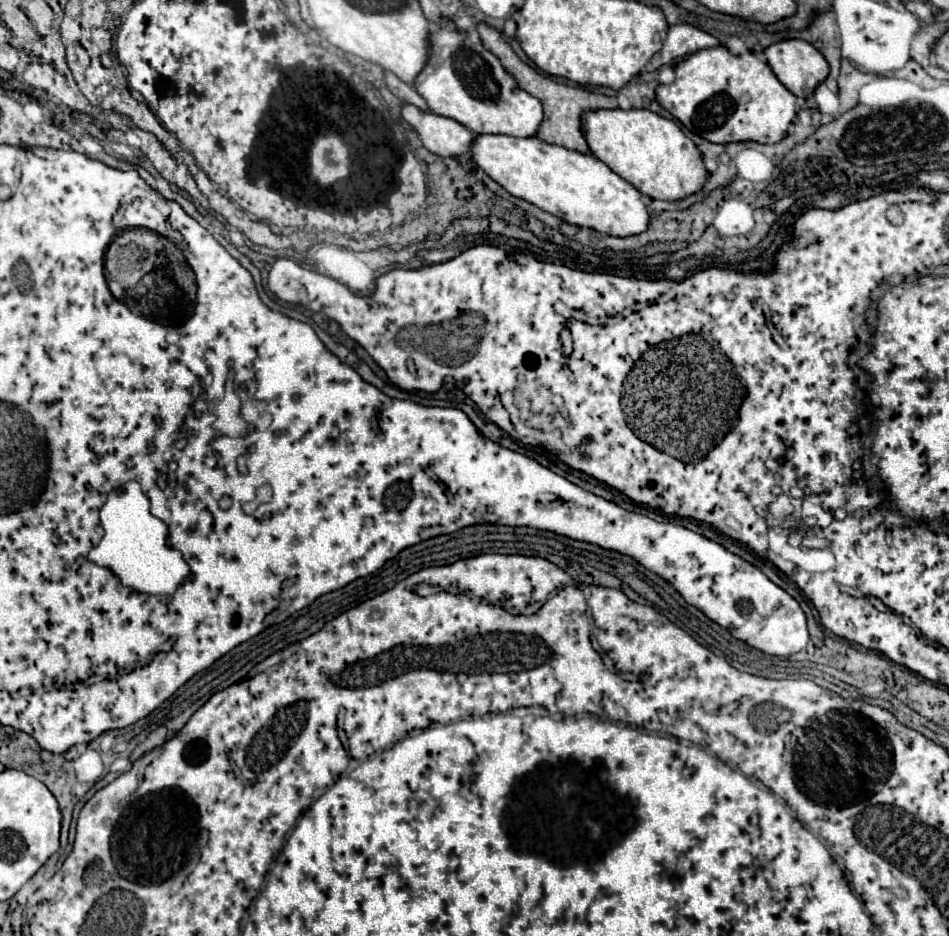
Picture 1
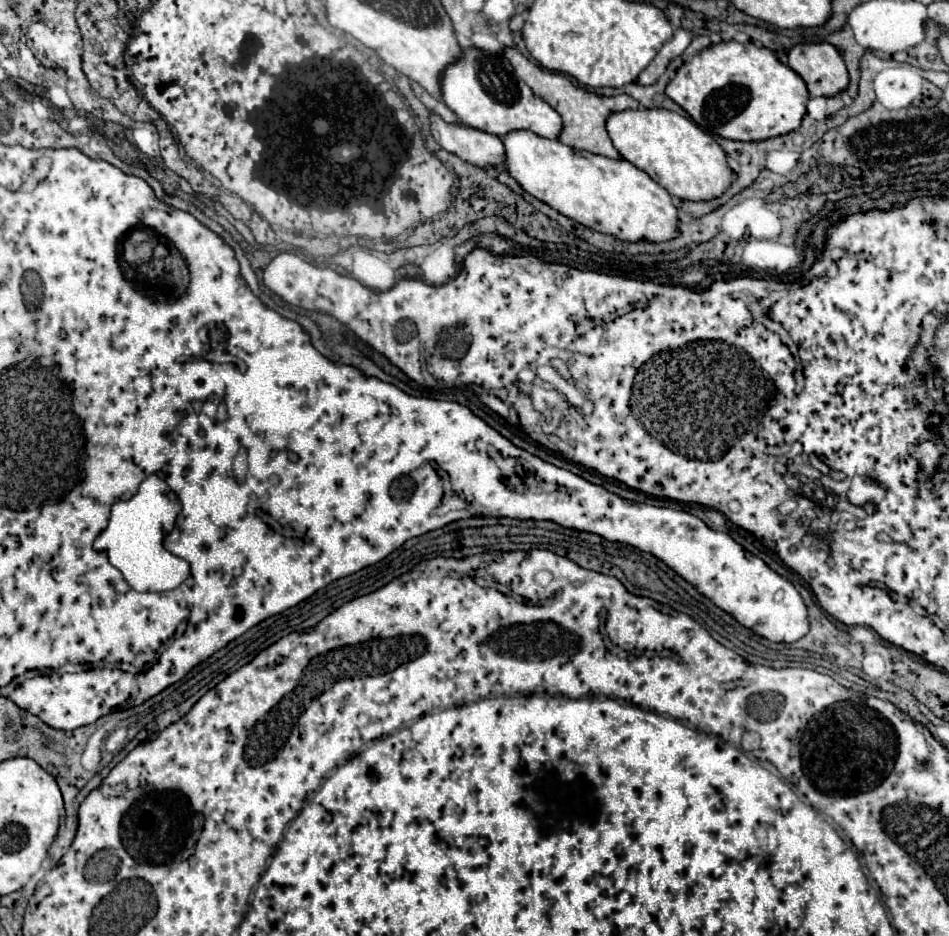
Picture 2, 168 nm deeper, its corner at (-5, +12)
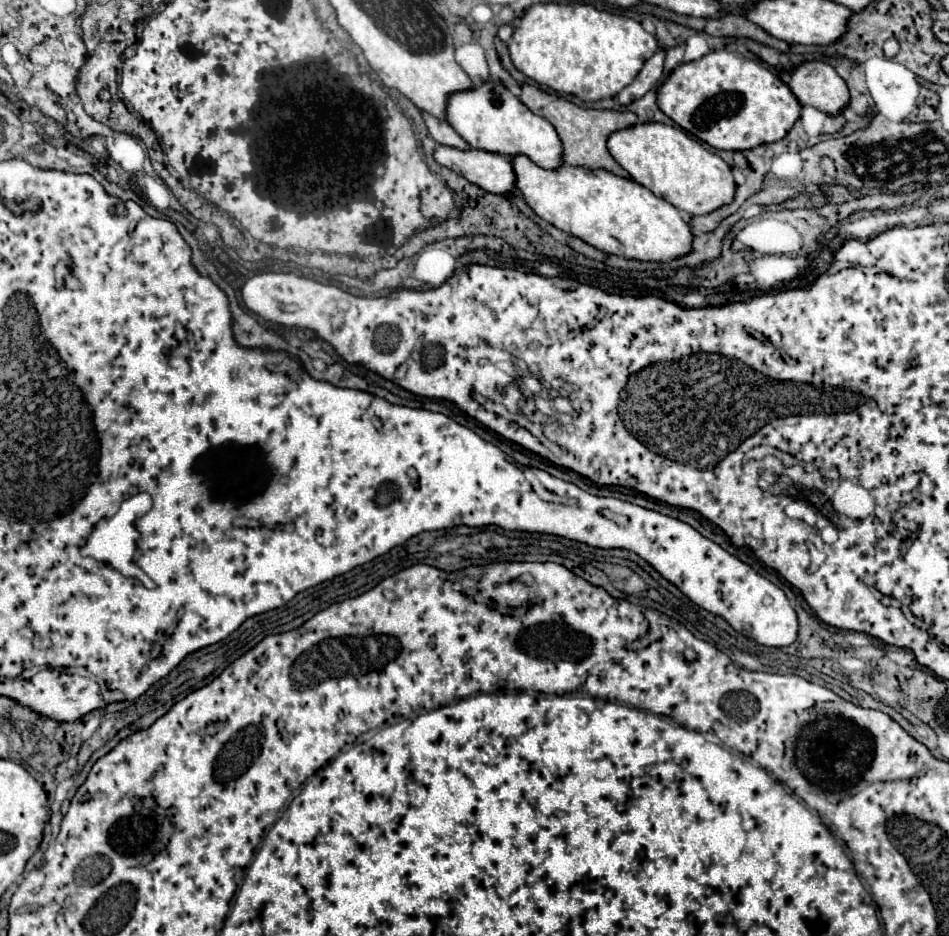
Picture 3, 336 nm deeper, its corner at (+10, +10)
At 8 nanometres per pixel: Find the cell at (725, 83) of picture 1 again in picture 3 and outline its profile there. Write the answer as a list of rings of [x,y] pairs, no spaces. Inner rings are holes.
[[[726,49],[712,51],[692,63],[680,63],[658,89],[658,107],[684,131],[724,151],[744,151],[784,139],[802,109],[770,65],[750,51],[730,53]]]

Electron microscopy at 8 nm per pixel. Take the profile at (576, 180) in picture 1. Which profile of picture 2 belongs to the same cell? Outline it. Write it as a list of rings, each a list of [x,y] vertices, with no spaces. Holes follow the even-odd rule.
[[[527,129],[511,131],[503,137],[505,145],[505,165],[509,175],[533,197],[547,203],[561,215],[571,217],[573,221],[587,225],[601,233],[611,233],[621,241],[669,241],[677,233],[677,207],[671,201],[671,195],[657,185],[645,171],[637,169],[625,159],[609,159],[595,155],[583,149],[571,149],[557,139],[539,137]]]

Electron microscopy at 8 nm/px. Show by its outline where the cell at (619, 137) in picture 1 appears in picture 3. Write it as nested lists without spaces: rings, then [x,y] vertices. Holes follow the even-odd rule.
[[[642,123],[616,131],[608,139],[610,155],[630,173],[630,177],[660,195],[686,215],[706,215],[718,207],[730,205],[736,193],[736,181],[728,163],[706,151],[700,141],[678,127],[664,123]]]

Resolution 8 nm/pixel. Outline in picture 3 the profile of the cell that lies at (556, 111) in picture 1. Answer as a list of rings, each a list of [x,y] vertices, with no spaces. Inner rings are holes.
[[[524,85],[522,87],[522,93],[520,93],[520,101],[536,115],[544,117],[546,121],[550,121],[554,125],[554,129],[558,131],[558,137],[564,145],[564,161],[566,165],[574,165],[574,167],[584,167],[584,169],[606,169],[614,175],[620,175],[620,177],[626,177],[630,179],[628,171],[624,171],[616,161],[614,157],[608,153],[608,147],[606,147],[606,141],[608,137],[614,133],[614,131],[620,131],[620,129],[626,129],[626,127],[632,127],[638,121],[638,117],[630,111],[598,111],[598,109],[580,109],[578,105],[574,105],[572,101],[566,101],[564,97],[556,95],[556,93],[546,93],[546,91],[540,91],[536,87],[530,87],[530,85]]]

